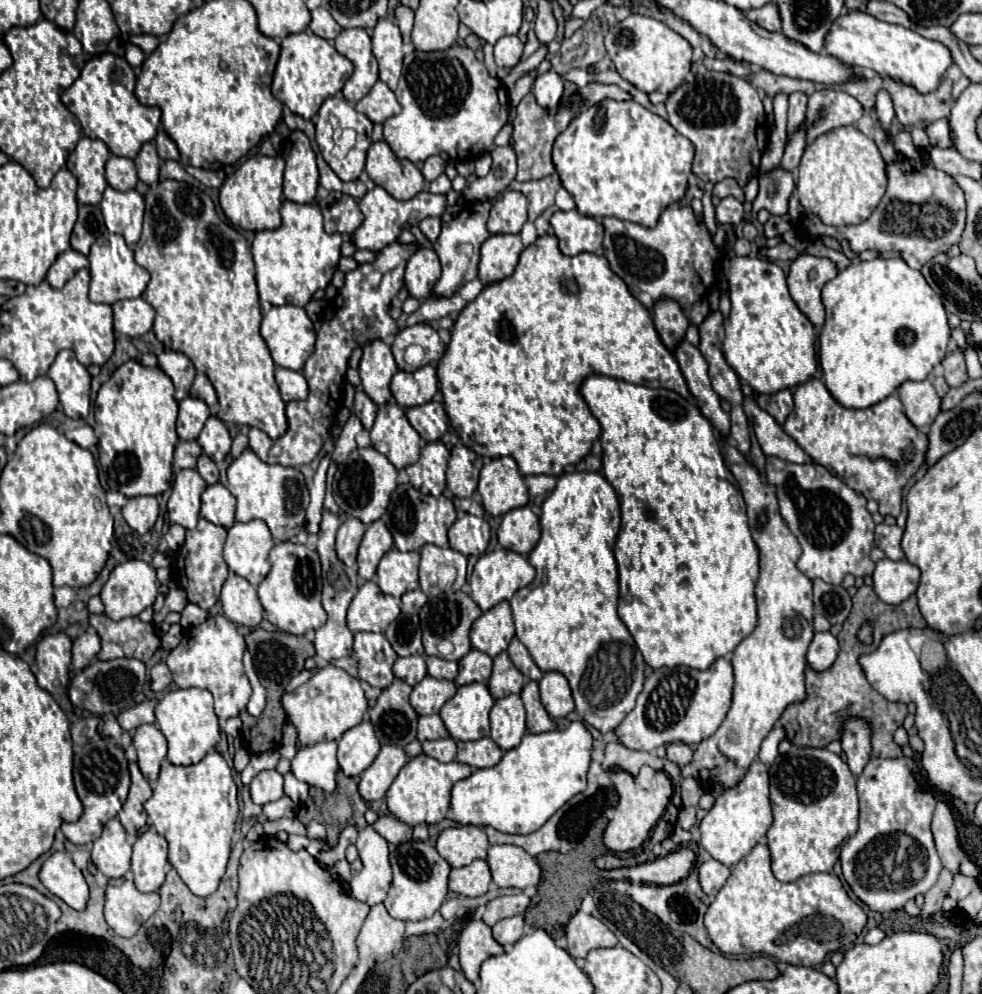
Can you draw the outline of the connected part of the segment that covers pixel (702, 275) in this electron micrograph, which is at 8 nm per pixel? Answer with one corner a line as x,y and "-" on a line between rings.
676,206
662,212
654,228
646,228
634,222
624,222
612,216
602,218
604,226
604,256
610,262
614,274
618,274
630,288
630,292
650,310
662,296
670,296
680,302
682,308
690,308
698,298
710,292
716,284
716,260
718,250
712,244
712,236
706,226
696,222
690,206

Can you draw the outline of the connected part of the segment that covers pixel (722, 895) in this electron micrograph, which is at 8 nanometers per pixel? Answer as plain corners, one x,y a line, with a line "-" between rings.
756,844
748,856
744,856
734,868
728,882
720,888
714,902
708,906
704,916
710,940
724,954
740,952
764,952
780,962
796,966
818,966
824,962
826,954
836,950
846,950
862,934
866,926
866,912
846,894
842,882
834,874
806,874
796,882
778,882
770,868
770,850
766,844

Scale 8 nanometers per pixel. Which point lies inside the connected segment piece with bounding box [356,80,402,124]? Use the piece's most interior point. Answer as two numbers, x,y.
380,103

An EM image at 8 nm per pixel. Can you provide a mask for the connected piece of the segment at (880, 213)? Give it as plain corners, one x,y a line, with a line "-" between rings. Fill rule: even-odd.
922,156
920,170
914,170
914,158
896,160
886,166
888,188
872,212
868,220
858,226
826,226
818,216
806,212
802,218
802,226
812,238
820,238
824,234
834,236
836,240
850,240
850,248
854,252
862,250
878,250
878,252
900,252
906,264
914,270
920,270
930,258
940,252
948,252
952,244
958,244
960,234
964,230
966,218
966,202
962,188
952,180
950,174
934,168
930,164
930,156

